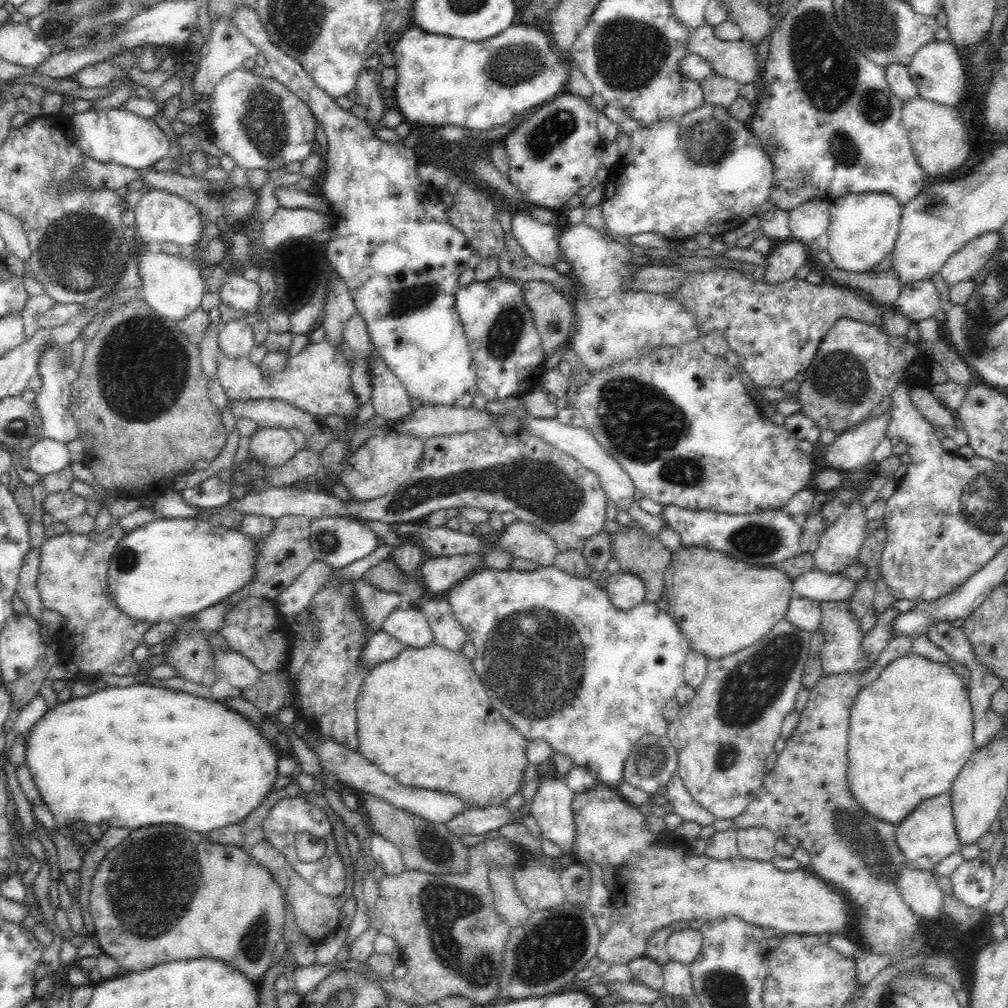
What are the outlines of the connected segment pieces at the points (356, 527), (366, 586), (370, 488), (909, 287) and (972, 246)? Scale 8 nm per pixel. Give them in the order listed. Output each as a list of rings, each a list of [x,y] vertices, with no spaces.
[[[350,516],[320,517],[312,519],[310,522],[310,542],[315,560],[337,570],[374,552],[378,547],[378,536],[358,518],[352,519]]]
[[[360,577],[354,584],[354,595],[359,603],[362,618],[376,630],[382,628],[384,619],[402,604],[402,596],[397,592],[377,589],[372,583]]]
[[[391,432],[390,436],[374,436],[366,442],[345,463],[339,474],[339,481],[348,489],[351,498],[358,501],[372,500],[403,485],[417,468],[417,462],[423,454],[424,441],[420,437]]]
[[[930,279],[906,283],[894,306],[911,322],[918,323],[941,309],[939,290]]]
[[[1001,231],[986,233],[968,241],[942,265],[942,279],[948,286],[970,279],[1001,249],[1001,241]]]

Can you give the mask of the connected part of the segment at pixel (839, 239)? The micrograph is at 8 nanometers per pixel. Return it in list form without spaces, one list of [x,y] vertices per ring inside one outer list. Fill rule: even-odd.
[[[885,192],[850,193],[829,203],[830,220],[823,241],[829,265],[846,272],[870,272],[894,250],[902,204]]]

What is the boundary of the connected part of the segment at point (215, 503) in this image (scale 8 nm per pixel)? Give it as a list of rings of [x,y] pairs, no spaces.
[[[215,475],[180,493],[184,502],[194,508],[214,509],[231,500],[230,485],[230,482],[221,481]]]

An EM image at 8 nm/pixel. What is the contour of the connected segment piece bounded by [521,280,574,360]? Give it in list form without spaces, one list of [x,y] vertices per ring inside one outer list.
[[[529,280],[521,283],[526,306],[531,310],[532,317],[541,337],[543,358],[548,360],[553,351],[572,336],[572,306],[566,301],[566,295],[558,292],[551,284],[541,280]]]

